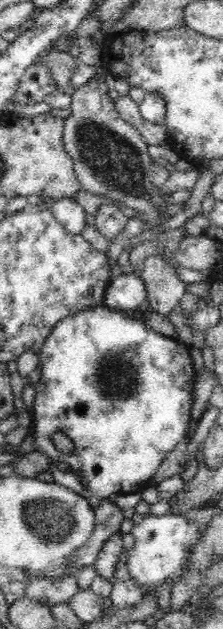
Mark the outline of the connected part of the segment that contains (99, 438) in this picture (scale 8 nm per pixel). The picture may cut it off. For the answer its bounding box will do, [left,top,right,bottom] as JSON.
[29,305,196,499]

